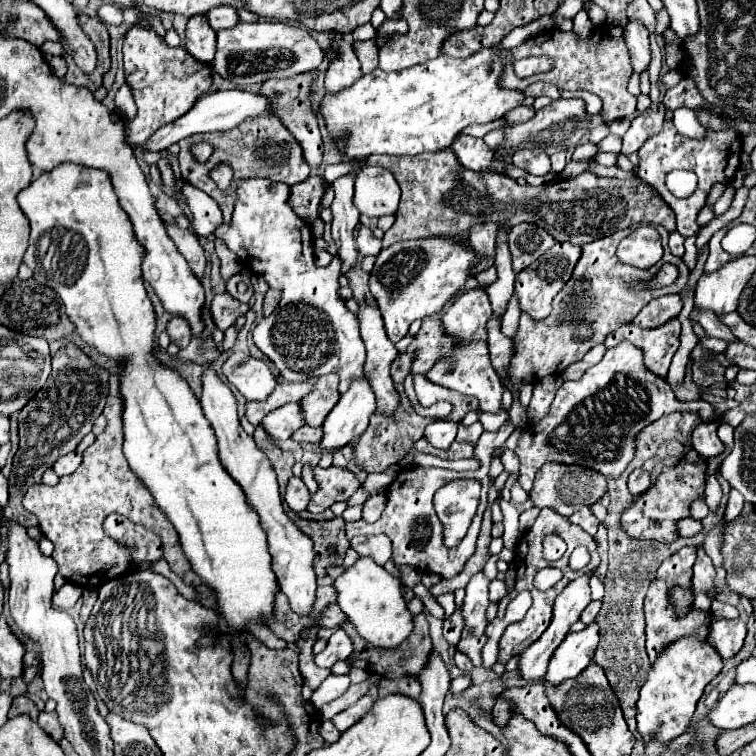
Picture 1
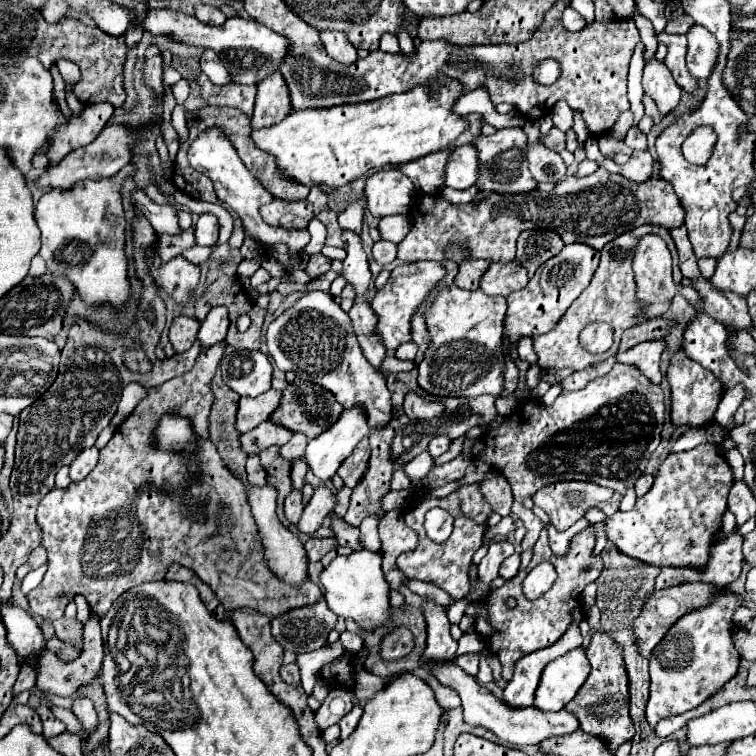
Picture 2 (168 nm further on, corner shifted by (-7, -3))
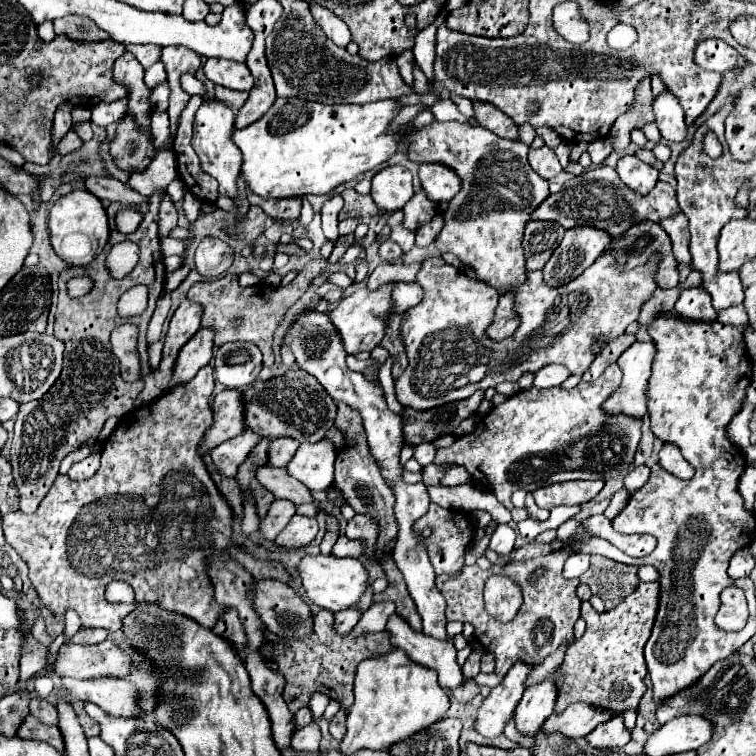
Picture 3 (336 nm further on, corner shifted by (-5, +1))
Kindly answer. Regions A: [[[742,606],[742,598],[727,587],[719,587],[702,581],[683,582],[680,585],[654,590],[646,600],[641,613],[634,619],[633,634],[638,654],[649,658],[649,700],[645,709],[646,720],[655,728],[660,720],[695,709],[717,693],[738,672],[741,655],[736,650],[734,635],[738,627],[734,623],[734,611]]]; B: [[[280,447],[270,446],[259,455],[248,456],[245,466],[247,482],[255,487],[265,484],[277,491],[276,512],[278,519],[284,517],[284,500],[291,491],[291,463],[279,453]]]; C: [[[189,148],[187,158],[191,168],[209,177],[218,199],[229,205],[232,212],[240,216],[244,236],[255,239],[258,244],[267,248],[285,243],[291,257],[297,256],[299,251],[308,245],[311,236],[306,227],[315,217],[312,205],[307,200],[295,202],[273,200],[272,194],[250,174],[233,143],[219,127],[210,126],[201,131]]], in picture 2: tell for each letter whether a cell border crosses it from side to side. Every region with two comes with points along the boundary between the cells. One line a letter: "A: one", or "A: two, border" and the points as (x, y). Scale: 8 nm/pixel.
A: two, border (715, 586), (710, 601), (705, 606), (682, 614), (653, 647), (649, 657)
B: two, border (259, 455), (259, 463), (265, 473), (267, 483)
C: two, border (273, 200), (265, 204), (258, 211), (265, 222), (285, 228), (305, 228)

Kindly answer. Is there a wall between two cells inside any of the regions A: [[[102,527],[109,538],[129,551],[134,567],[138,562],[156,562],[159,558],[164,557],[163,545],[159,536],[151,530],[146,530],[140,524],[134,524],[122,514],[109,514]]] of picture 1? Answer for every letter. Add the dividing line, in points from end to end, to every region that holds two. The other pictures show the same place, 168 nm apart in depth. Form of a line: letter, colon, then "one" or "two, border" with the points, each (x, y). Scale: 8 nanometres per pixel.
A: one

